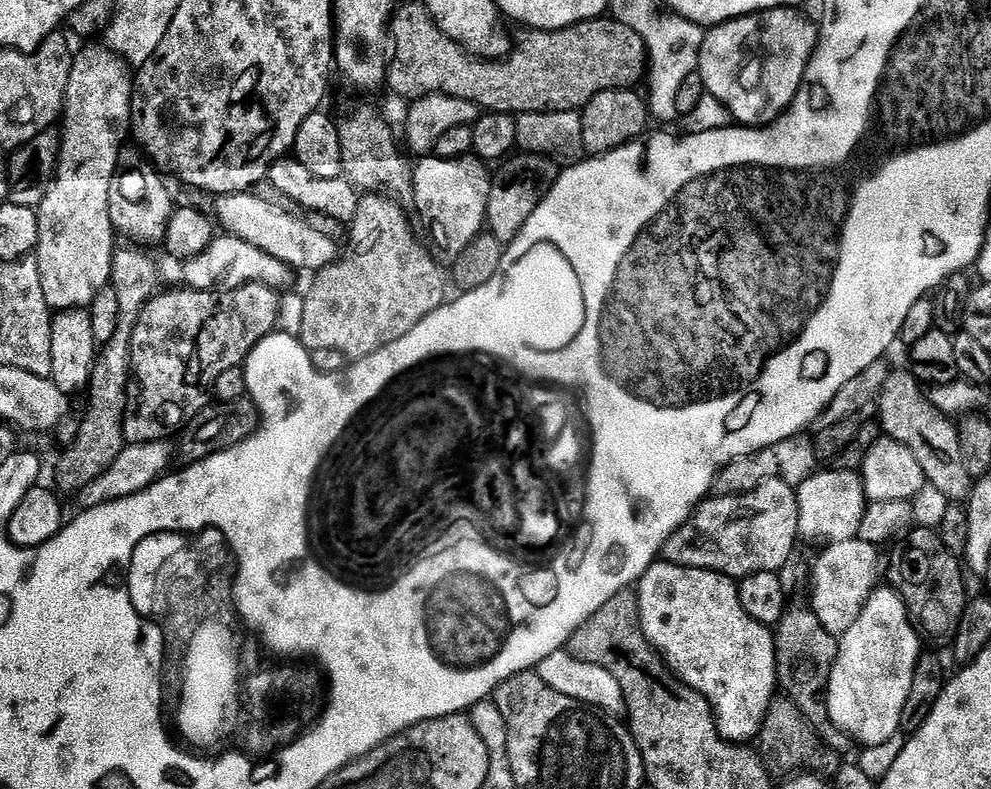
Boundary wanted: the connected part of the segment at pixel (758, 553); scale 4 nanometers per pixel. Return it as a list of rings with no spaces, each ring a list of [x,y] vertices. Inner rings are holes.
[[[784,478],[762,482],[753,492],[741,496],[717,496],[705,499],[692,513],[685,524],[664,543],[663,559],[669,564],[701,568],[711,572],[720,572],[723,576],[743,578],[759,572],[779,573],[780,568],[788,564],[792,551],[796,548],[796,540],[801,539],[798,526],[798,502],[796,488],[788,485]]]

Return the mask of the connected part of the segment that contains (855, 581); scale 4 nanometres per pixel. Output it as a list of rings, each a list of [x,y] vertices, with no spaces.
[[[856,537],[847,539],[846,542],[827,545],[822,550],[812,570],[814,582],[810,609],[822,624],[823,629],[839,638],[844,636],[846,630],[854,626],[870,594],[878,586],[879,549]]]

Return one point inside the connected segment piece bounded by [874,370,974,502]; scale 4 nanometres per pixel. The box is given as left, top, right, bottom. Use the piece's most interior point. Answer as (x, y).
(906, 415)

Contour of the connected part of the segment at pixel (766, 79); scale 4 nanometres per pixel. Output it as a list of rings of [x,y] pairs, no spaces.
[[[768,8],[764,12],[752,12],[737,20],[717,24],[705,35],[700,55],[698,71],[705,93],[713,95],[718,102],[724,104],[737,125],[758,128],[773,124],[788,111],[788,107],[804,87],[804,75],[816,52],[817,39],[817,25],[811,24],[796,8]]]

